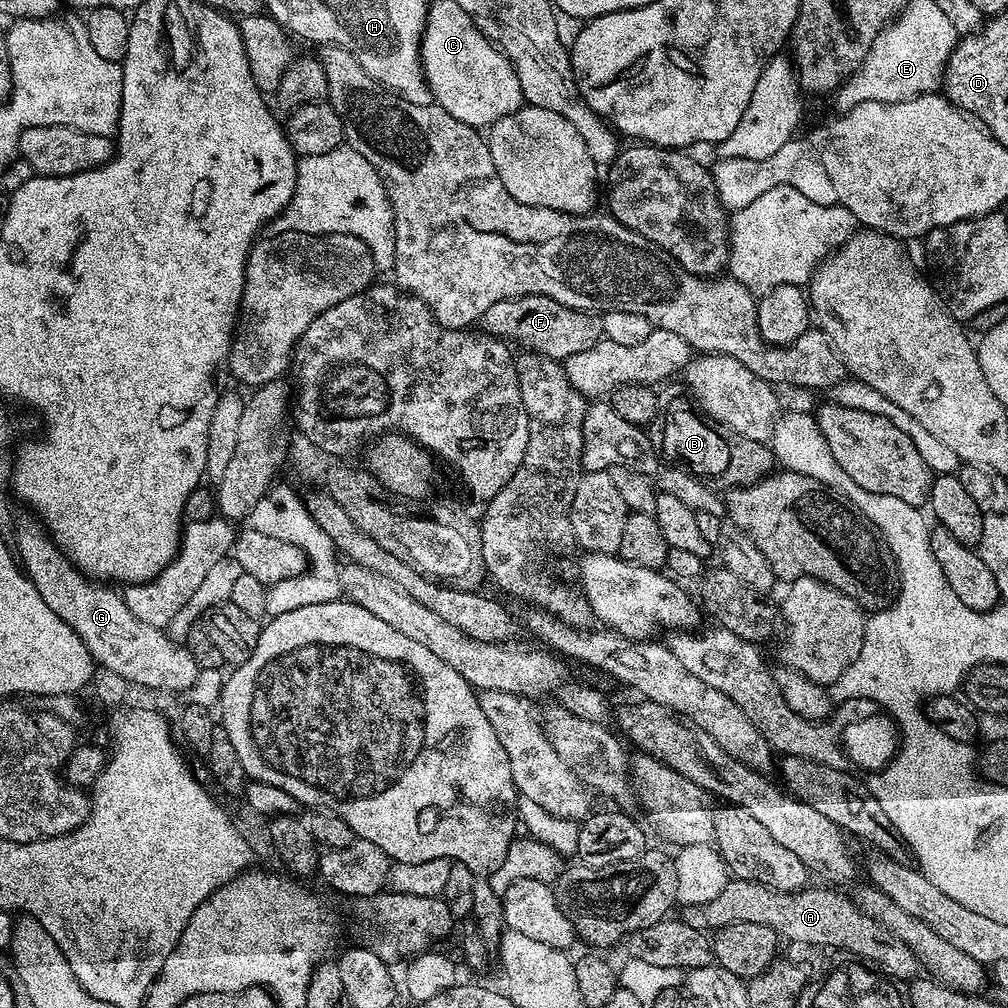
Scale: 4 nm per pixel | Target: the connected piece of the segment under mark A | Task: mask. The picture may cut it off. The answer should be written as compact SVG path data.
M732 878L718 898L702 906L687 906L683 911L682 919L701 930L725 928L738 922L754 922L757 926L770 926L770 930L774 930L781 941L817 944L820 948L841 948L852 955L849 957L859 958L900 982L911 981L921 971L920 961L910 946L906 946L906 942L894 938L886 926L874 922L874 918L866 915L851 895L843 896L832 888L809 886L799 892L775 892L758 882Z

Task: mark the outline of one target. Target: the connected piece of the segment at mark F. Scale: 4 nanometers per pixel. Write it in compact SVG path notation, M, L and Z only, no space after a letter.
M516 296L513 300L494 302L494 306L480 317L478 324L484 327L481 329L487 335L495 336L497 340L521 344L521 349L561 362L570 358L570 354L590 350L590 346L598 343L604 335L599 315L571 308L549 296Z

